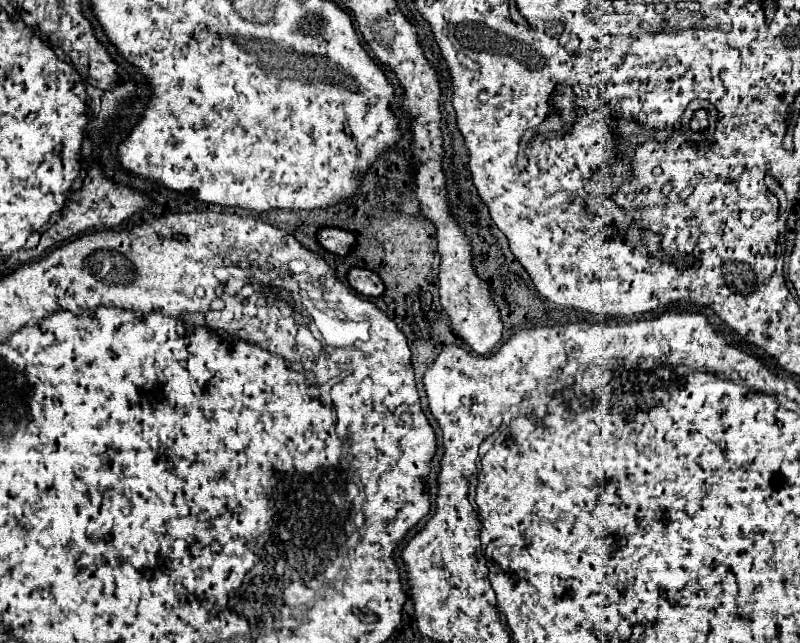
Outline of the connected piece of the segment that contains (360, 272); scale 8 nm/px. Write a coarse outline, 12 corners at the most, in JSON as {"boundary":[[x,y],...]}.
{"boundary":[[352,268],[350,286],[364,296],[382,296],[384,282],[366,268]]}

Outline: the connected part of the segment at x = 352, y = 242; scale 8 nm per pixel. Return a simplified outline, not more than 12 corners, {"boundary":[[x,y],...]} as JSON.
{"boundary":[[324,228],[318,242],[332,254],[346,256],[354,234],[340,228]]}

